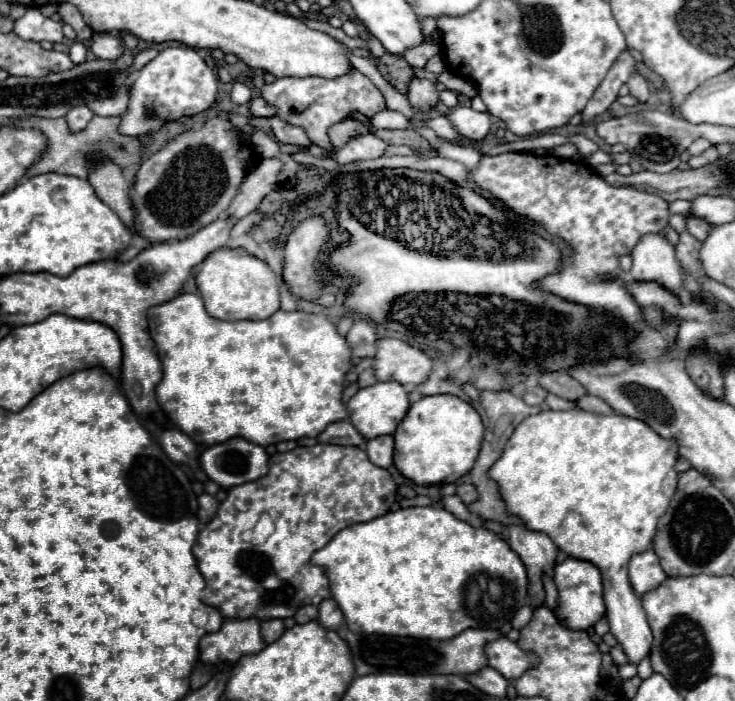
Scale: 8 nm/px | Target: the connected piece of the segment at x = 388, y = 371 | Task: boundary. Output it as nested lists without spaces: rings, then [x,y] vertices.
[[[399,338],[379,340],[373,360],[373,368],[379,380],[395,380],[405,386],[423,384],[435,368],[431,356]]]

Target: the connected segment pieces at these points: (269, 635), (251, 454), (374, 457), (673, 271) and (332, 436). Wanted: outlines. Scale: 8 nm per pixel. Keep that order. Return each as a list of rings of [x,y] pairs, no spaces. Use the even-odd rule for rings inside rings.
[[[265,620],[265,622],[261,624],[261,634],[263,634],[265,644],[275,642],[283,632],[285,632],[283,620]]]
[[[243,438],[215,444],[201,454],[201,468],[221,488],[251,482],[269,472],[269,456],[263,446]]]
[[[379,436],[367,440],[367,454],[373,464],[389,468],[393,464],[393,436]]]
[[[663,234],[643,236],[631,252],[633,268],[629,278],[635,282],[657,282],[671,294],[679,296],[683,288],[683,272],[675,258],[675,248]]]
[[[341,420],[335,422],[331,426],[327,426],[319,438],[319,442],[323,444],[341,444],[341,446],[361,446],[365,442],[365,436],[349,422],[349,420]]]

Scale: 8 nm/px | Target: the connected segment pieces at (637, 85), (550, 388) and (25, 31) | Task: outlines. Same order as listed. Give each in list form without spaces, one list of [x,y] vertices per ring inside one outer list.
[[[633,72],[631,74],[631,78],[627,80],[627,86],[629,86],[629,94],[631,96],[635,96],[639,102],[647,102],[647,98],[649,98],[649,80],[647,78],[643,78],[639,72]]]
[[[545,372],[543,376],[539,376],[539,384],[547,392],[551,392],[559,398],[565,398],[565,400],[575,400],[575,398],[587,394],[585,388],[567,372]]]
[[[27,8],[25,16],[15,20],[15,34],[25,38],[25,40],[49,40],[53,44],[65,42],[61,22],[55,22],[47,16],[43,16],[37,8]]]

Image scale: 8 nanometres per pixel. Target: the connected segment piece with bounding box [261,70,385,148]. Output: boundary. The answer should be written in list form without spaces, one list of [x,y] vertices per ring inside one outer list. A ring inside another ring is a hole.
[[[353,70],[351,74],[345,74],[341,78],[319,78],[319,76],[307,76],[307,78],[277,78],[273,84],[265,84],[261,90],[261,96],[279,108],[279,118],[283,118],[289,124],[301,126],[307,130],[309,138],[321,146],[329,146],[329,136],[327,130],[339,120],[349,118],[351,110],[359,110],[367,118],[373,114],[385,110],[385,98],[383,94],[375,88],[375,84],[361,72]]]

